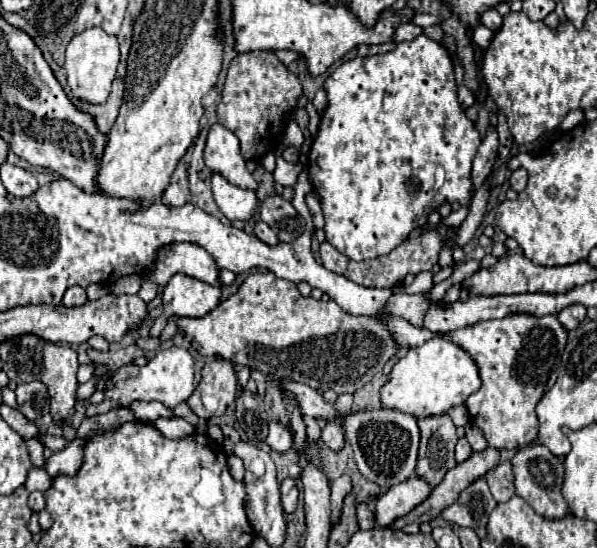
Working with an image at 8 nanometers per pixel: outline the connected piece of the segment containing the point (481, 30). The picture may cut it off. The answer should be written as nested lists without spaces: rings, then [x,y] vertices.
[[[479,25],[473,29],[472,41],[480,48],[487,49],[493,36],[494,32],[492,32],[489,28],[484,25]]]

